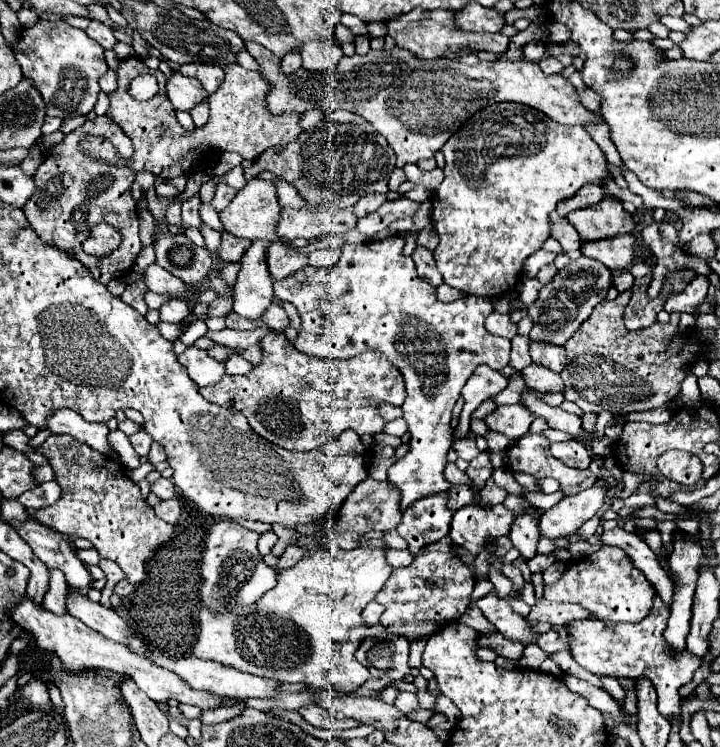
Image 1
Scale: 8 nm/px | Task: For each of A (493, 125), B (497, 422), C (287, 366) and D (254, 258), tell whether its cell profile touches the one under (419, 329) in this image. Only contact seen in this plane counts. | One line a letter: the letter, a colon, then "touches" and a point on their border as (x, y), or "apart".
A: touches (479, 296)
B: apart
C: touches (355, 356)
D: touches (273, 289)

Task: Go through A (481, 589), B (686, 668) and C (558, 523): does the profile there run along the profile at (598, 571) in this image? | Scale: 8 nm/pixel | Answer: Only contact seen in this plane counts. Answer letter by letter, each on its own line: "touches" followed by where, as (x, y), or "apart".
A: apart
B: touches (629, 621)
C: apart

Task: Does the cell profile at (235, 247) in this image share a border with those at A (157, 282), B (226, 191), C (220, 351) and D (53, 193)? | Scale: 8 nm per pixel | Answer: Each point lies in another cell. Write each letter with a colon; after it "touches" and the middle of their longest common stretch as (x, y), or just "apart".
A: apart
B: apart
C: apart
D: apart

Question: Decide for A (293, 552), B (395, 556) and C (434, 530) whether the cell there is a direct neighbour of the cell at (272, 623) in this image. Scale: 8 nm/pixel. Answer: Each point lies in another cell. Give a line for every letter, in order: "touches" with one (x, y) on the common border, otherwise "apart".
A: touches (293, 565)
B: touches (386, 558)
C: touches (402, 538)

